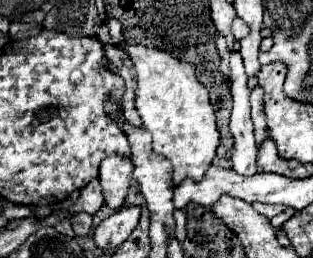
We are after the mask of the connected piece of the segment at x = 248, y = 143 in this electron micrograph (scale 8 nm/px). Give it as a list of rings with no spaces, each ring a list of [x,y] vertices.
[[[238,52],[230,54],[230,92],[234,98],[234,108],[230,116],[230,134],[234,138],[232,146],[232,166],[242,176],[256,174],[256,154],[258,148],[254,144],[254,126],[250,120],[250,90],[246,86],[246,72],[242,66],[242,58]]]

